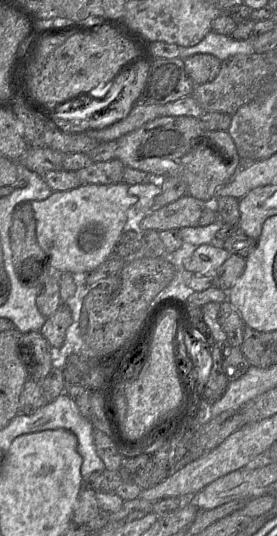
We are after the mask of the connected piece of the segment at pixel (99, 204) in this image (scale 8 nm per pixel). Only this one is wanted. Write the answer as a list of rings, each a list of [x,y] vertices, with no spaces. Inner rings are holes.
[[[81,184],[67,191],[53,191],[42,201],[32,201],[36,238],[53,270],[86,276],[113,255],[121,234],[128,226],[128,210],[138,201],[128,192],[130,185]]]

